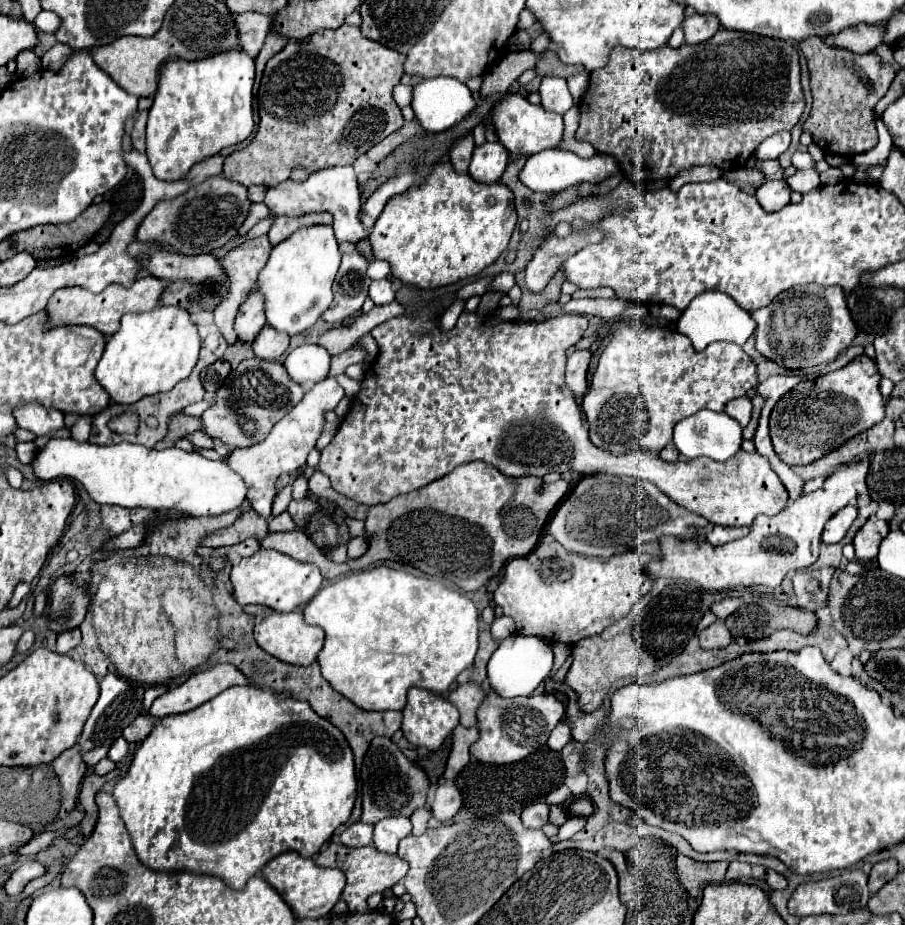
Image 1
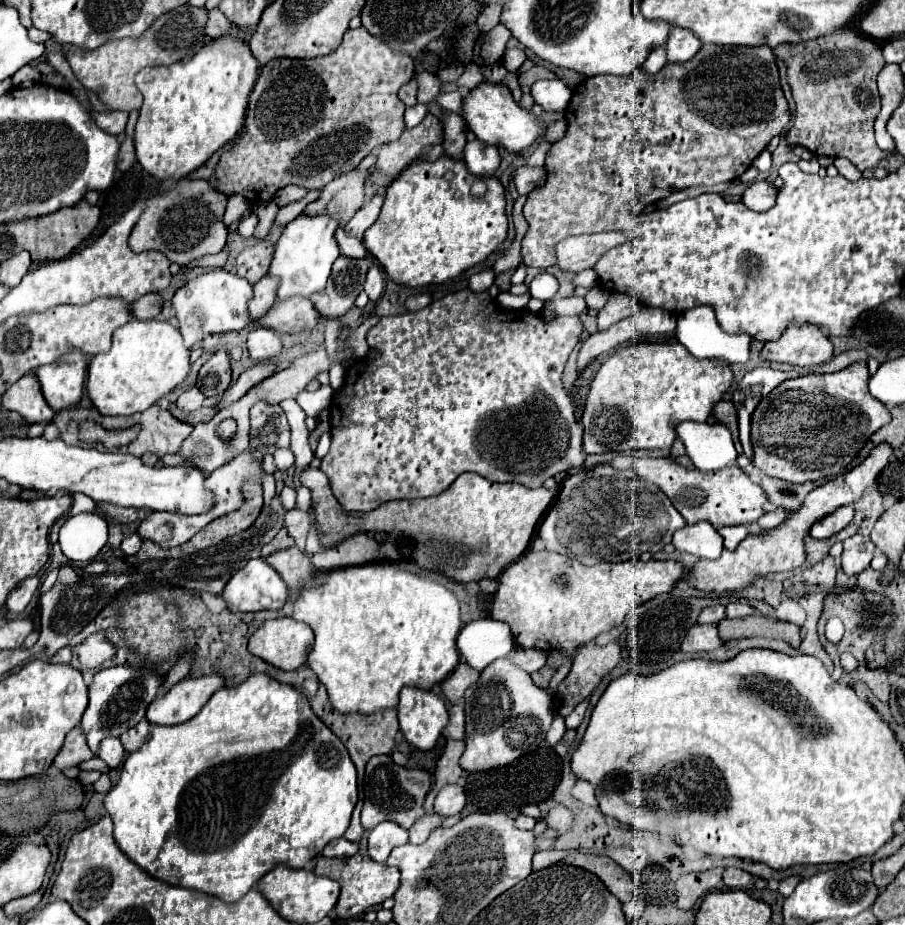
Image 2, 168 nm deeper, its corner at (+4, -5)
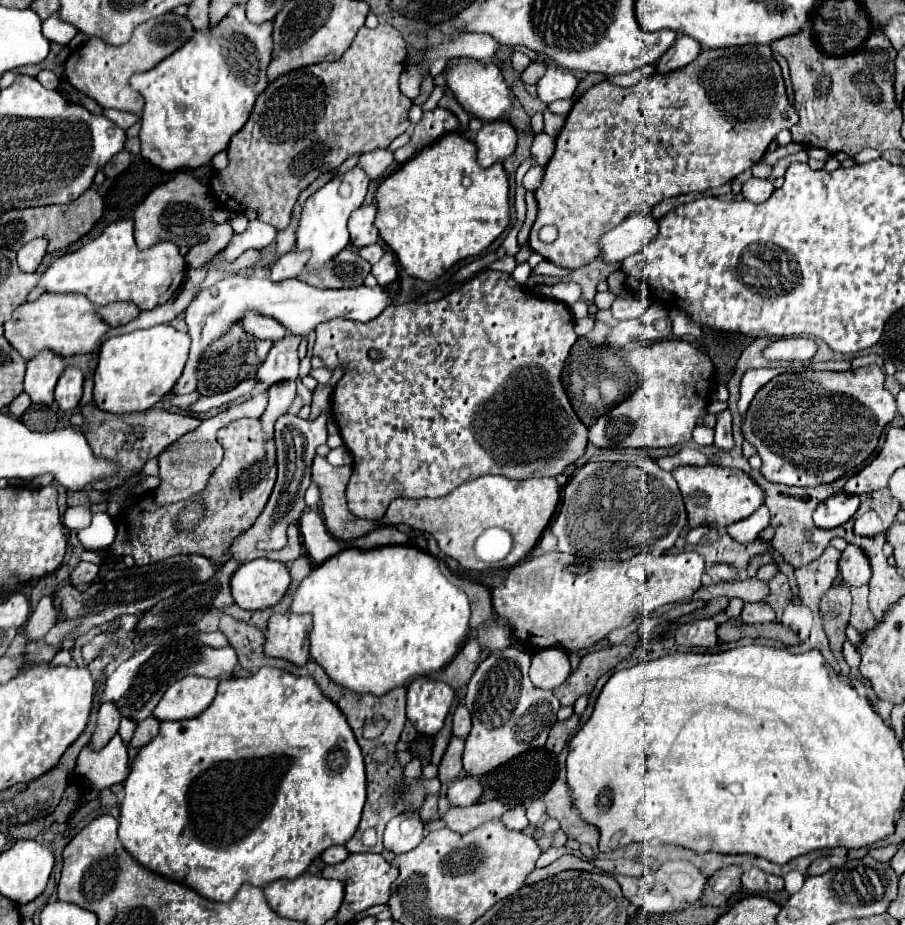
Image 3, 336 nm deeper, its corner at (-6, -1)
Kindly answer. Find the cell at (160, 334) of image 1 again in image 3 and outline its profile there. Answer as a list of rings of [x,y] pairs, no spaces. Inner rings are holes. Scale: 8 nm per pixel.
[[[169,324],[107,338],[101,346],[93,377],[93,401],[97,408],[111,414],[129,414],[145,412],[155,406],[179,380],[187,362],[189,344],[189,334],[183,334]]]

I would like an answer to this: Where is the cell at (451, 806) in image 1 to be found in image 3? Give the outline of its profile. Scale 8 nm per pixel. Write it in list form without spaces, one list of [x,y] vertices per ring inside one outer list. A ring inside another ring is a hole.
[[[461,776],[449,784],[447,798],[453,806],[471,806],[483,794],[483,786],[473,776]]]

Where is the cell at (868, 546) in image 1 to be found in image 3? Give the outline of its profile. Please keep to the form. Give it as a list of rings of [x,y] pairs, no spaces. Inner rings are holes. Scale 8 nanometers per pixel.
[[[847,546],[839,560],[839,572],[847,586],[863,586],[871,578],[869,560],[865,558],[859,546]]]

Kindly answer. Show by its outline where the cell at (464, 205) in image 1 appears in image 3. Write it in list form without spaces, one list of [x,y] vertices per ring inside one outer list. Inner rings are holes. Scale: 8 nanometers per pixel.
[[[453,132],[439,138],[433,146],[419,150],[401,168],[389,174],[377,188],[377,218],[381,240],[395,252],[405,272],[413,278],[431,282],[443,276],[455,262],[481,254],[509,226],[509,178],[501,162],[489,168],[477,164],[477,146],[467,136]]]

